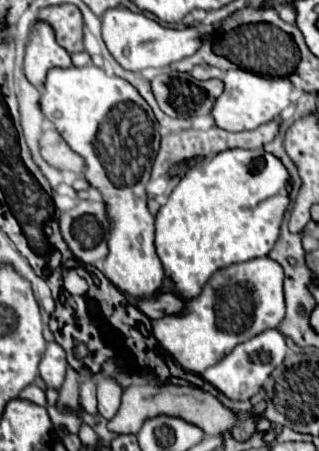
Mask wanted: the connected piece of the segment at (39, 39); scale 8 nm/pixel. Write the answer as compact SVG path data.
M35 21L27 33L25 41L25 57L23 57L23 73L27 81L43 89L45 75L53 67L71 67L69 53L55 41L55 33L51 25L45 21Z

